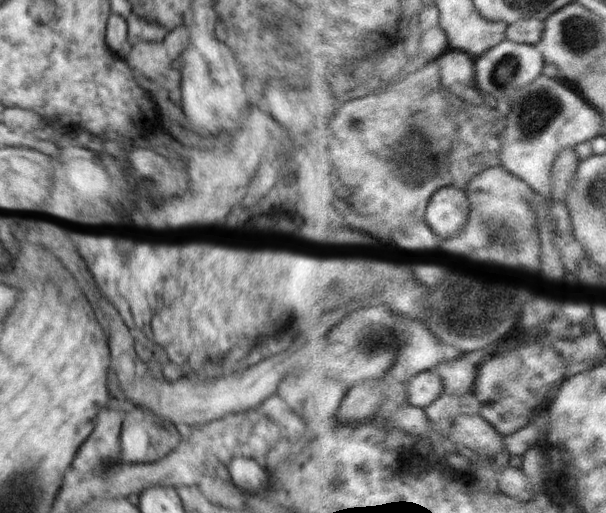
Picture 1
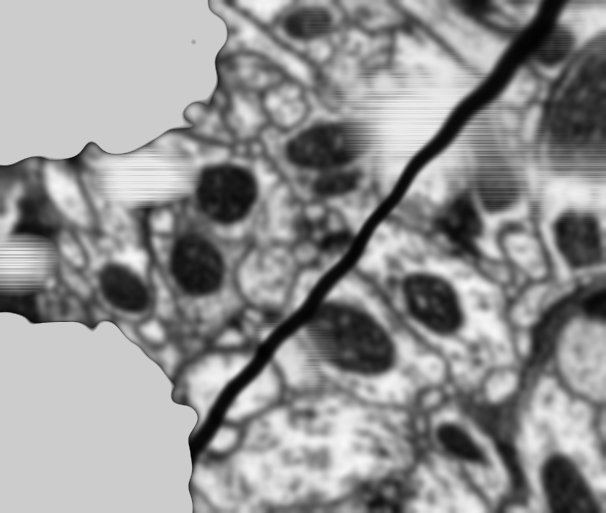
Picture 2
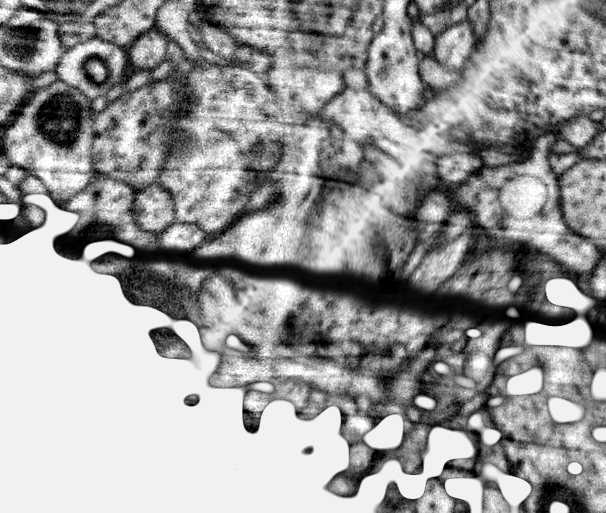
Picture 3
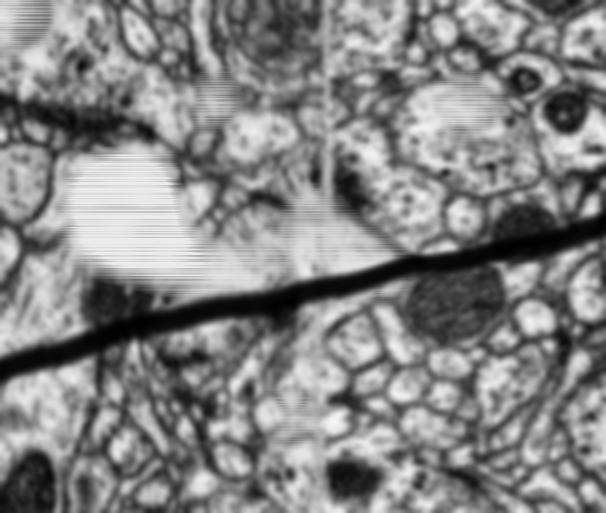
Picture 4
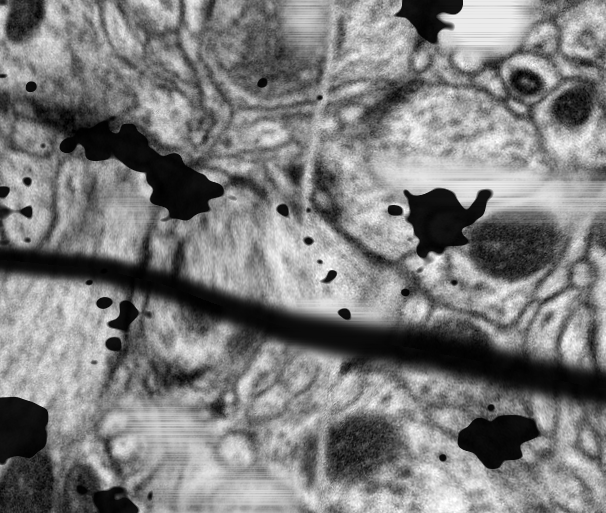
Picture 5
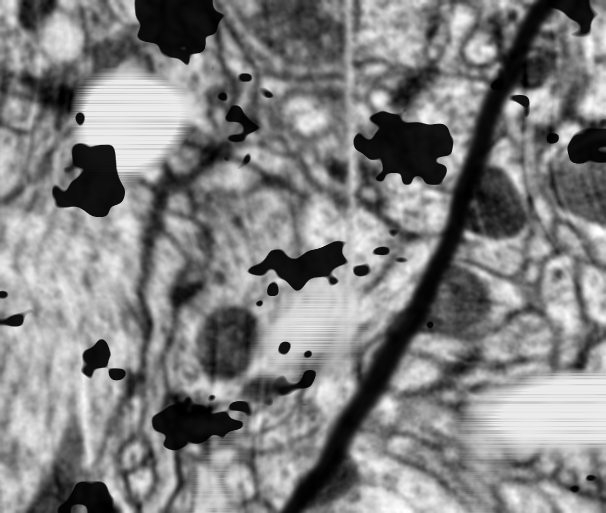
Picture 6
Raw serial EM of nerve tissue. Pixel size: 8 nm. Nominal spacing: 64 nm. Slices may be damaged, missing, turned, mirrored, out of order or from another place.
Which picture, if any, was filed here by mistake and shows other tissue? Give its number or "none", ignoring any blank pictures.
2

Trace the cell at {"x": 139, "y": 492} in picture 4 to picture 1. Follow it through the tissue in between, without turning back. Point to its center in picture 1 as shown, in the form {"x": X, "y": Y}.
{"x": 162, "y": 511}

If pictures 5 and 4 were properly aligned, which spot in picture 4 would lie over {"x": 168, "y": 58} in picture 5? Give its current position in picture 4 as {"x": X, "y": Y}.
{"x": 174, "y": 41}

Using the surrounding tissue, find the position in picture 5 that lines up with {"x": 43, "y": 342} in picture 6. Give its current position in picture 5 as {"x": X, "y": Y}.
{"x": 37, "y": 341}

